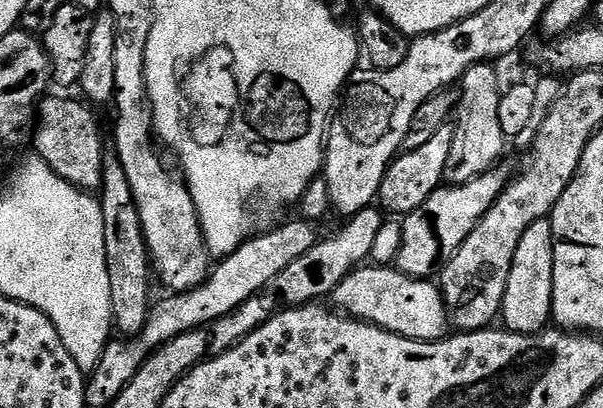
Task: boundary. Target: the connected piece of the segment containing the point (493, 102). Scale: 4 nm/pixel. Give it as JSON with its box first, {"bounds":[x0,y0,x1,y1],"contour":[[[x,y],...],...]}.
{"bounds":[444,62,505,185],"contour":[[[491,62],[474,64],[463,75],[461,89],[457,96],[457,115],[453,120],[455,133],[453,146],[449,146],[449,159],[445,162],[444,181],[448,185],[464,184],[485,174],[500,163],[503,156],[505,137],[501,130],[500,107],[503,92],[499,88],[496,65]]]}

